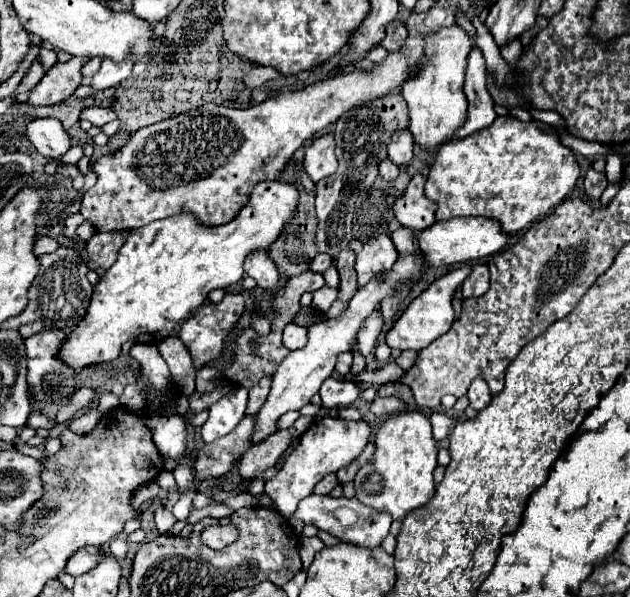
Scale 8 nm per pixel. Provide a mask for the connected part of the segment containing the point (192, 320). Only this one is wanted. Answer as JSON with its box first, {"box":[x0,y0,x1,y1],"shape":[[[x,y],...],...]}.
{"box":[180,292,244,368],"shape":[[[226,292],[222,302],[218,302],[218,304],[208,302],[200,310],[196,310],[188,320],[184,320],[184,324],[180,328],[180,340],[186,344],[196,368],[200,368],[200,366],[204,366],[204,364],[208,364],[220,356],[220,352],[224,348],[224,340],[230,334],[230,330],[234,328],[236,320],[242,316],[242,312],[244,312],[242,294]]]}

